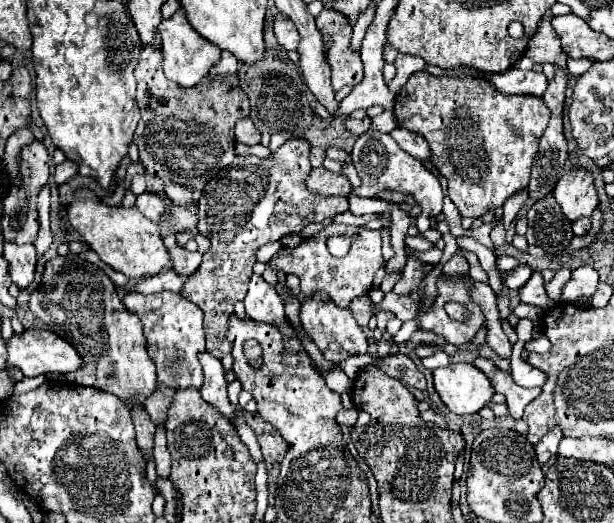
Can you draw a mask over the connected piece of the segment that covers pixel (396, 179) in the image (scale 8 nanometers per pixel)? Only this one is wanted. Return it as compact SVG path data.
M364 132L362 136L358 136L352 152L352 164L362 180L360 188L352 190L352 194L356 196L374 196L382 190L388 192L400 192L404 196L412 196L414 202L420 206L420 214L416 216L416 226L420 232L426 232L432 224L430 218L438 216L442 212L442 200L444 200L444 192L440 188L438 178L418 160L412 158L410 154L406 154L394 140L390 134L382 134L382 132Z

